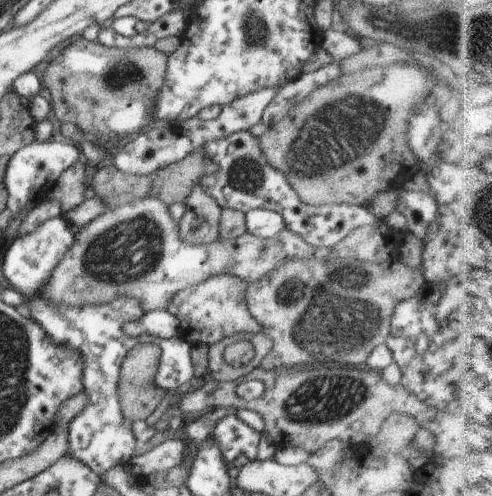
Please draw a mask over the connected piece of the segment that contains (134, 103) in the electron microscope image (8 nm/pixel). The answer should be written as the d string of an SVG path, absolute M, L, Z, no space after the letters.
M75 36L59 53L58 57L51 57L50 64L46 64L46 73L41 82L44 94L49 104L47 109L54 109L55 121L75 125L81 129L87 142L94 142L96 146L115 149L118 141L123 137L131 137L131 133L140 133L152 124L152 107L155 105L156 95L163 89L164 74L168 66L168 57L154 47L145 48L109 48L96 40L84 40Z

